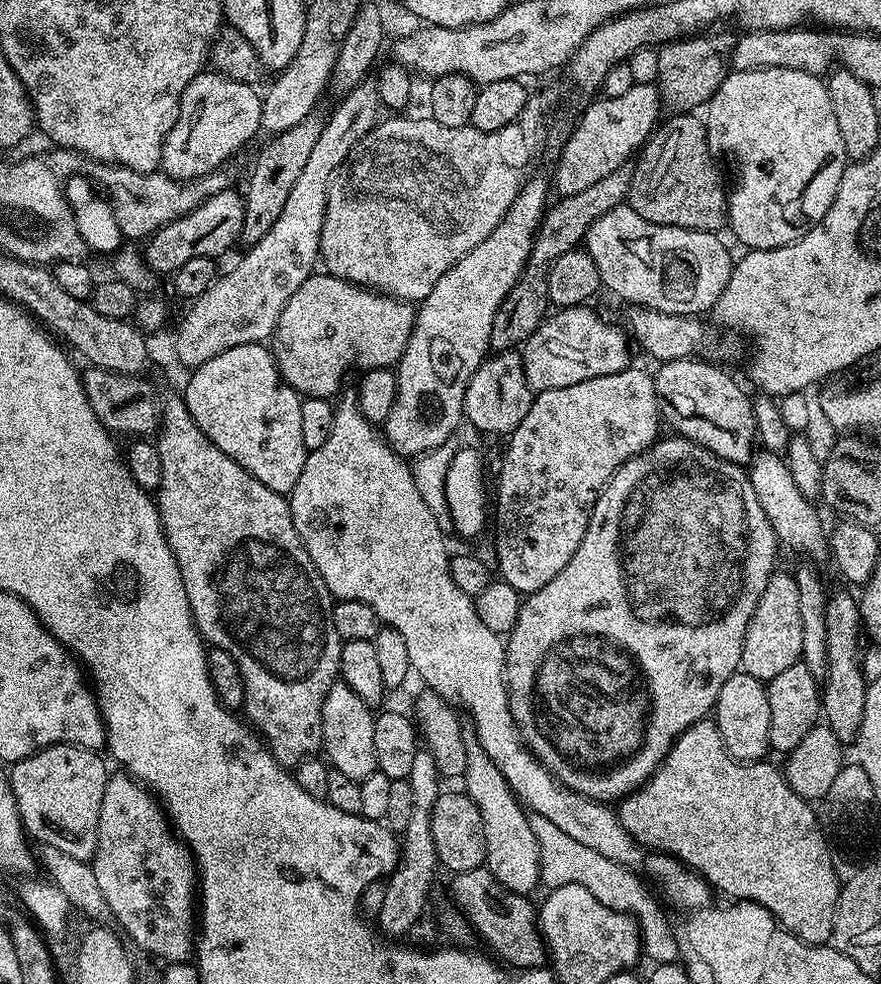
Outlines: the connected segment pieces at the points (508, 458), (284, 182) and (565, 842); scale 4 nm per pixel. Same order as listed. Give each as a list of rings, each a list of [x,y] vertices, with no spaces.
[[[636,366],[618,374],[586,378],[586,382],[574,382],[574,386],[535,393],[530,410],[526,410],[526,418],[522,418],[507,437],[508,449],[500,462],[500,481],[496,488],[494,484],[495,567],[499,579],[521,594],[527,594],[542,590],[550,578],[558,578],[562,566],[566,566],[566,562],[574,558],[574,550],[582,546],[600,491],[630,458],[656,443],[661,435],[660,424],[662,428],[653,373],[643,372]]]
[[[313,114],[302,118],[298,126],[290,126],[290,130],[275,133],[272,140],[256,156],[256,161],[252,164],[252,173],[248,176],[248,189],[243,189],[244,217],[242,218],[242,230],[240,231],[239,243],[244,246],[251,246],[262,242],[262,237],[274,226],[274,222],[282,215],[282,210],[286,206],[286,198],[290,195],[290,190],[294,190],[294,182],[298,182],[298,177],[302,175],[302,169],[306,167],[306,158],[310,158],[310,150],[314,150],[314,142],[318,142],[318,134],[322,134],[325,117],[320,114]]]
[[[532,814],[528,821],[530,830],[534,830],[534,838],[538,838],[540,879],[545,885],[548,883],[549,889],[571,884],[586,886],[586,890],[590,890],[590,894],[594,894],[602,906],[610,906],[610,910],[635,916],[636,925],[640,928],[640,947],[647,959],[649,956],[656,964],[674,964],[680,960],[680,947],[676,941],[673,921],[668,921],[667,914],[660,909],[661,901],[648,893],[649,885],[643,879],[640,881],[633,869],[590,850],[590,846],[582,846],[582,842],[569,838],[547,818]]]

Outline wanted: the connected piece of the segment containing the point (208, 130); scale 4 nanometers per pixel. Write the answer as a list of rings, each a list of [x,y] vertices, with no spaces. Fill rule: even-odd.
[[[205,70],[186,86],[180,99],[178,118],[166,134],[160,168],[177,182],[196,180],[223,169],[231,156],[236,156],[261,131],[261,93],[250,84],[234,82],[221,72]]]

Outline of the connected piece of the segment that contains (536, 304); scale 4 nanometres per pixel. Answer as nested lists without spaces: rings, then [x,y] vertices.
[[[631,163],[618,166],[618,170],[606,174],[606,178],[598,178],[594,186],[586,186],[586,190],[578,190],[578,194],[560,196],[557,204],[555,201],[547,209],[544,220],[536,232],[536,241],[532,243],[532,256],[528,259],[524,273],[520,275],[520,281],[512,287],[510,294],[502,302],[498,314],[494,314],[494,326],[490,330],[488,339],[488,347],[493,353],[515,349],[539,330],[550,312],[548,271],[552,262],[562,254],[580,248],[584,242],[584,235],[590,230],[592,223],[602,218],[606,210],[614,210],[627,201],[632,169]]]

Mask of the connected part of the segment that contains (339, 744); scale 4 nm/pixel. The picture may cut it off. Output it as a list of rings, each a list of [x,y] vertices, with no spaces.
[[[343,682],[330,686],[322,702],[322,752],[327,763],[342,774],[346,774],[346,778],[367,782],[372,775],[377,775],[378,769],[374,758],[375,721],[373,709],[366,702],[362,702],[362,698],[358,698],[358,694],[350,690],[350,686]]]

